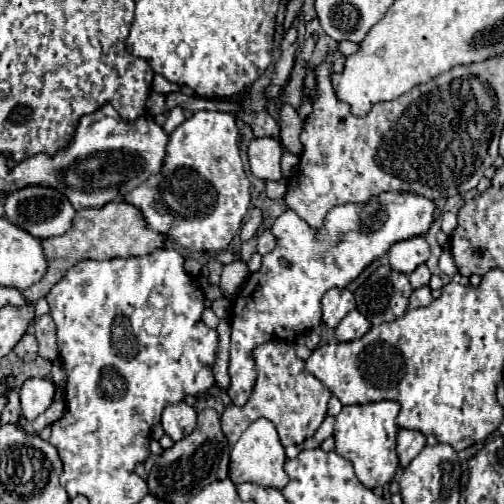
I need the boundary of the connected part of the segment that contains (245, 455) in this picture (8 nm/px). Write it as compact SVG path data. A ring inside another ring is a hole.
M260 418L256 422L252 422L240 436L240 440L234 444L232 452L230 452L230 480L234 484L244 484L244 482L252 482L258 486L270 486L270 488L278 488L282 490L288 484L288 476L284 472L284 462L286 462L286 454L284 454L284 446L278 440L278 432L276 426L266 420Z

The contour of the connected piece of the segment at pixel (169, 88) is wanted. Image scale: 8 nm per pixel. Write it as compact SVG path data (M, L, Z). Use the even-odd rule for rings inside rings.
M156 74L154 76L154 82L152 82L152 90L158 92L158 94L166 94L166 92L174 92L174 90L180 90L180 86L168 82L162 74Z

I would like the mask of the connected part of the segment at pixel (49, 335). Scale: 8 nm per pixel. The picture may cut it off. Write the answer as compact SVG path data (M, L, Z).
M50 314L34 320L34 336L40 346L40 356L54 362L58 358L58 348L56 348L56 324Z

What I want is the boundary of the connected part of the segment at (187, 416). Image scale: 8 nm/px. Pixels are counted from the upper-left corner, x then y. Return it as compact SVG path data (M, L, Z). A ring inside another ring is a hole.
M186 402L170 404L162 412L162 426L164 426L164 432L174 442L178 442L196 428L196 410Z

